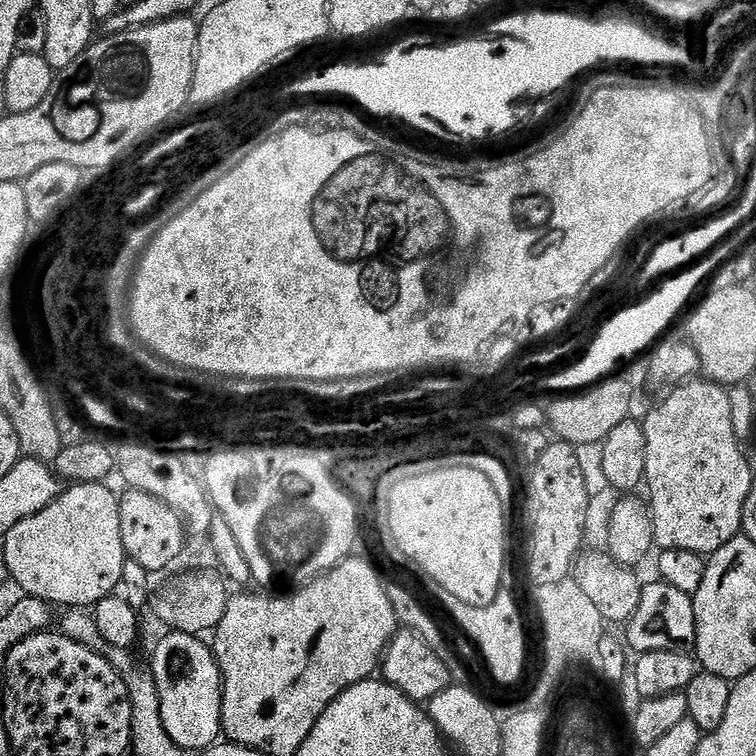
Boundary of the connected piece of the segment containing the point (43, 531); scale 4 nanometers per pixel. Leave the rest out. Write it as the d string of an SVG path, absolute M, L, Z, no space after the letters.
M73 483L67 490L61 491L52 504L46 506L44 510L38 514L34 514L30 518L26 518L22 522L18 522L18 526L14 526L10 530L10 534L2 537L2 544L4 544L4 556L2 562L8 568L8 575L11 583L16 583L21 588L21 593L29 596L36 596L39 600L45 600L49 606L57 606L56 604L64 604L65 609L69 608L83 608L87 609L89 606L95 606L99 600L113 595L121 587L124 578L124 561L126 559L124 554L124 547L122 546L122 526L118 526L118 506L120 501L117 493L111 492L108 489L107 483L95 484L77 484Z

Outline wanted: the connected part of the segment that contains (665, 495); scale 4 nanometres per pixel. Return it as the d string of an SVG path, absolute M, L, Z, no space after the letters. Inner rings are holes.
M693 378L685 383L675 385L669 392L672 393L661 404L654 405L649 410L648 417L643 417L642 420L644 433L646 434L646 470L644 471L644 479L646 481L646 489L648 488L649 497L647 496L647 499L650 501L652 529L654 530L654 538L656 539L655 547L660 550L665 548L690 550L691 552L698 553L699 556L707 558L722 546L726 546L726 542L730 542L734 537L741 535L746 498L754 486L752 468L748 465L748 460L744 457L743 450L740 449L743 448L741 441L737 440L734 434L734 418L730 410L729 389L727 387L714 384L707 378Z

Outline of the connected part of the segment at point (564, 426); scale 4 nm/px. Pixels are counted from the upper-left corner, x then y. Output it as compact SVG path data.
M618 377L607 379L592 389L553 399L556 401L551 405L548 404L545 409L547 429L552 430L559 441L566 442L573 447L603 442L615 426L629 419L631 415L634 390L628 381Z

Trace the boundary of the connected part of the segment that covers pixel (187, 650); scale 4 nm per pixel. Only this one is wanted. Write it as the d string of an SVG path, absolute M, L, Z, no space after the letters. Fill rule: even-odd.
M176 631L166 635L157 642L150 665L162 706L162 726L166 726L166 734L180 748L187 749L195 740L200 740L201 749L210 748L222 736L224 682L220 679L220 667L211 647L199 635Z

